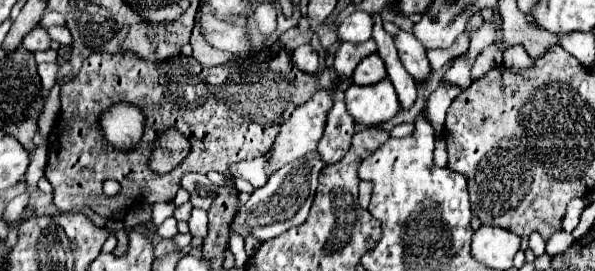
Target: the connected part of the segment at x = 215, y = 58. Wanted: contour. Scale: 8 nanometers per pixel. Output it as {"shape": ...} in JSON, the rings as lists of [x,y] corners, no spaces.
{"shape":[[[200,23],[194,25],[192,37],[190,37],[190,45],[192,45],[192,57],[198,59],[198,63],[204,63],[208,67],[212,67],[212,65],[224,65],[224,63],[232,61],[232,53],[214,49],[212,45],[206,43],[206,39],[200,33]]]}

